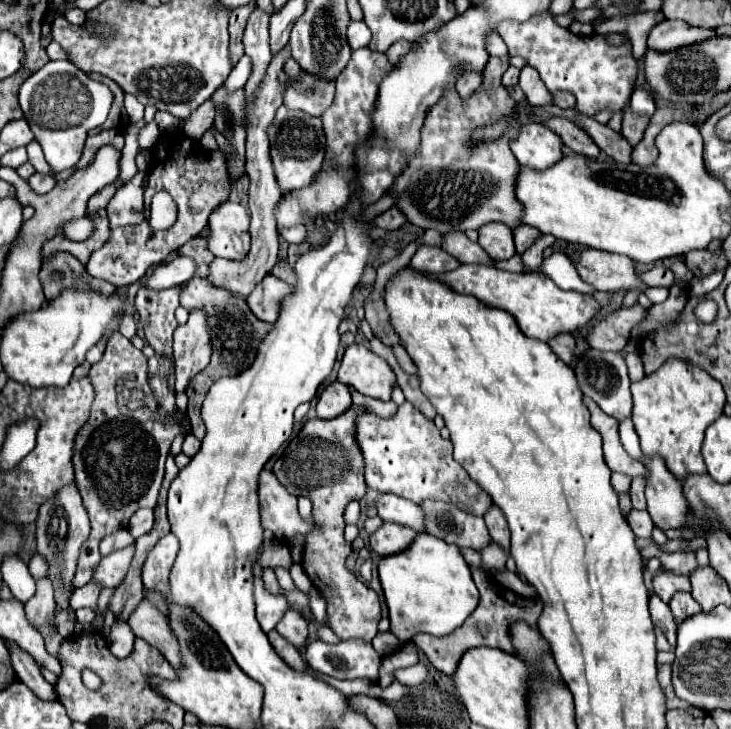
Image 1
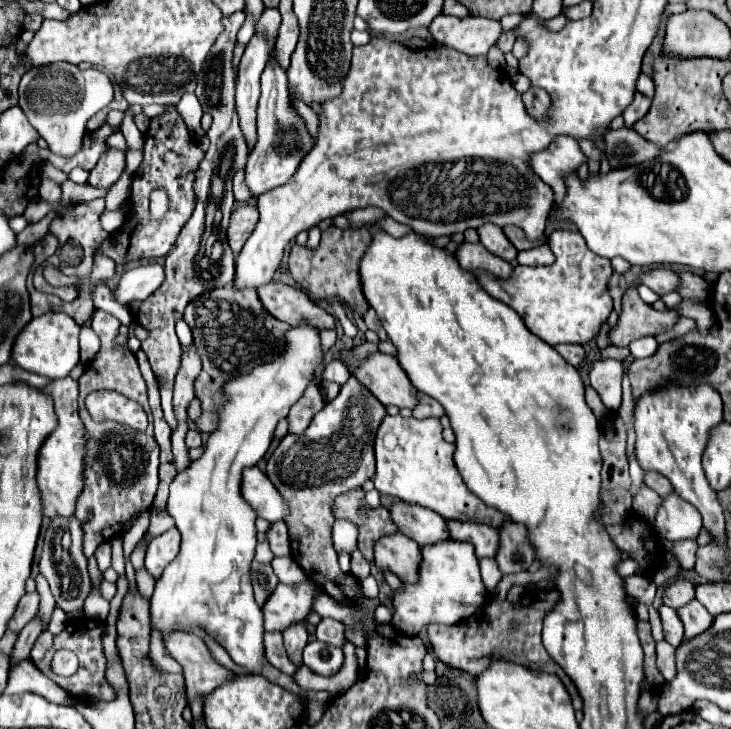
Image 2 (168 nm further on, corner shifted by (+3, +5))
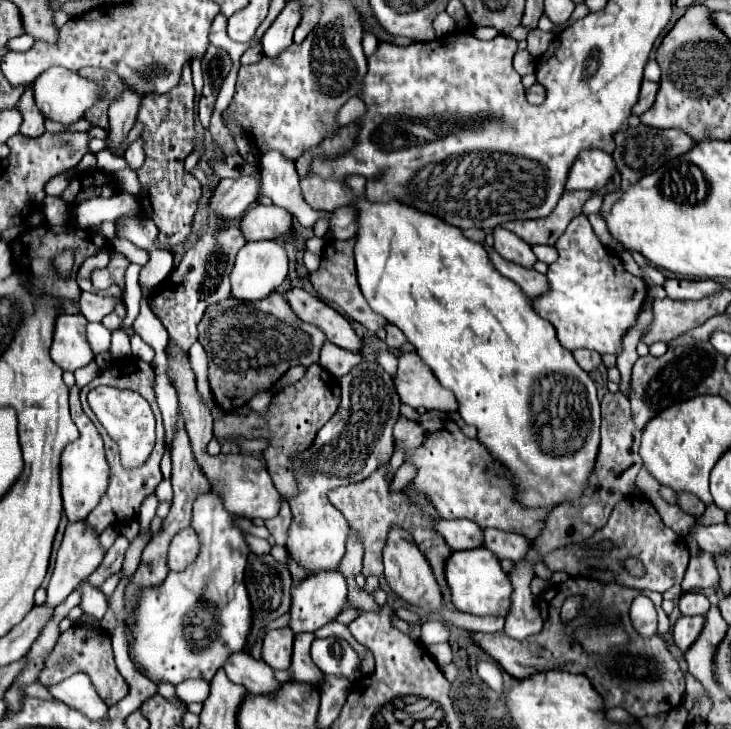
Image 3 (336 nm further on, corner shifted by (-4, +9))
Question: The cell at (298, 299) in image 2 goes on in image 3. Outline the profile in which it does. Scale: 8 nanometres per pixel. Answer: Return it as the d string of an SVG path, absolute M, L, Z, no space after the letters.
M292 288L284 294L284 298L302 322L320 328L332 344L352 352L358 352L362 348L362 338L356 336L348 318L324 304L322 300L318 300L316 296L308 294L302 288Z

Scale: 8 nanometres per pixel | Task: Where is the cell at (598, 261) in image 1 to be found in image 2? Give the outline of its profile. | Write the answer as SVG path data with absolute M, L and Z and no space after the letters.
M659 268L659 270L651 270L651 272L641 274L641 276L637 278L637 282L649 286L653 292L657 292L659 296L663 296L663 294L667 294L667 292L677 290L677 286L679 286L679 276L677 276L675 272L671 272L671 270L661 270L661 268Z

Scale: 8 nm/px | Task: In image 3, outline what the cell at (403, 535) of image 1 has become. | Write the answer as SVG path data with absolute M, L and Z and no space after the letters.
M392 528L388 534L386 546L384 546L384 576L390 588L406 602L420 606L426 612L438 612L438 608L442 606L442 590L436 582L432 566L428 564L426 556L418 550L412 536L408 536L408 532L400 528Z

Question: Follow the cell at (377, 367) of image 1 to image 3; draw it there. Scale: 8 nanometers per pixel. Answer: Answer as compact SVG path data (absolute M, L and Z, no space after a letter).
M404 352L398 356L398 370L394 386L402 404L412 408L452 412L458 408L456 398L440 386L436 376L428 372L428 366L416 352Z

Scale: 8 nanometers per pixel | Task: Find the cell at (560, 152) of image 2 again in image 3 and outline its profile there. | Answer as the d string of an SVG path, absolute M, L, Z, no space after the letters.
M582 150L570 166L566 178L566 192L574 190L602 190L614 174L614 160L602 150Z

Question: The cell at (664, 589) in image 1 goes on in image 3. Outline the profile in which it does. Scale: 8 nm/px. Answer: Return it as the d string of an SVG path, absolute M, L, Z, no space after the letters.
M690 590L690 592L684 592L684 594L680 596L678 606L680 606L680 612L682 612L682 614L686 614L686 616L696 616L696 614L708 612L710 602L708 602L708 598L706 598L702 592Z

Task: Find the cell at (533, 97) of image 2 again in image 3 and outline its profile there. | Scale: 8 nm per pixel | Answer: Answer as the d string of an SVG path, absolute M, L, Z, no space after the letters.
M536 82L532 88L526 90L526 98L530 104L542 104L546 100L546 88Z

